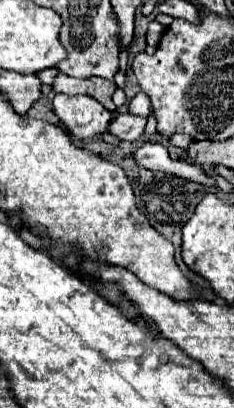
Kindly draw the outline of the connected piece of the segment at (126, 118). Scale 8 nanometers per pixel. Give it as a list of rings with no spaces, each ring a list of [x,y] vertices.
[[[125,113],[125,115],[119,115],[117,119],[113,119],[109,123],[107,131],[111,131],[113,135],[117,135],[123,141],[137,141],[141,137],[145,125],[147,125],[147,117],[137,117],[137,115]]]

